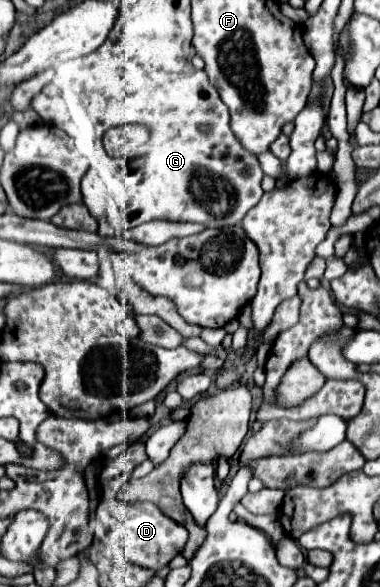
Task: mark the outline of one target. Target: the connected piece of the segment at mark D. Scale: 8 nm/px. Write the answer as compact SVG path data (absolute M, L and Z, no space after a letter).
M103 499L97 507L99 521L109 529L109 533L117 535L121 547L131 563L159 571L179 553L179 549L187 541L187 529L169 519L159 511L157 505L145 503L123 503L119 499Z

